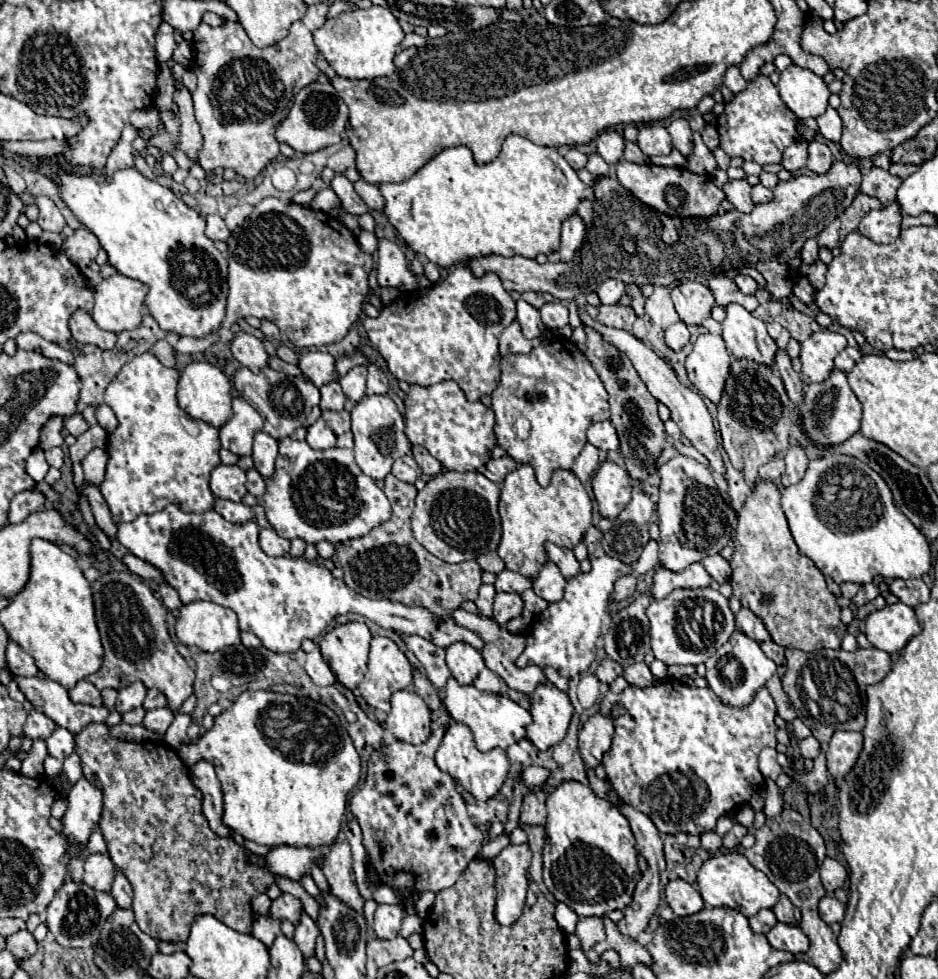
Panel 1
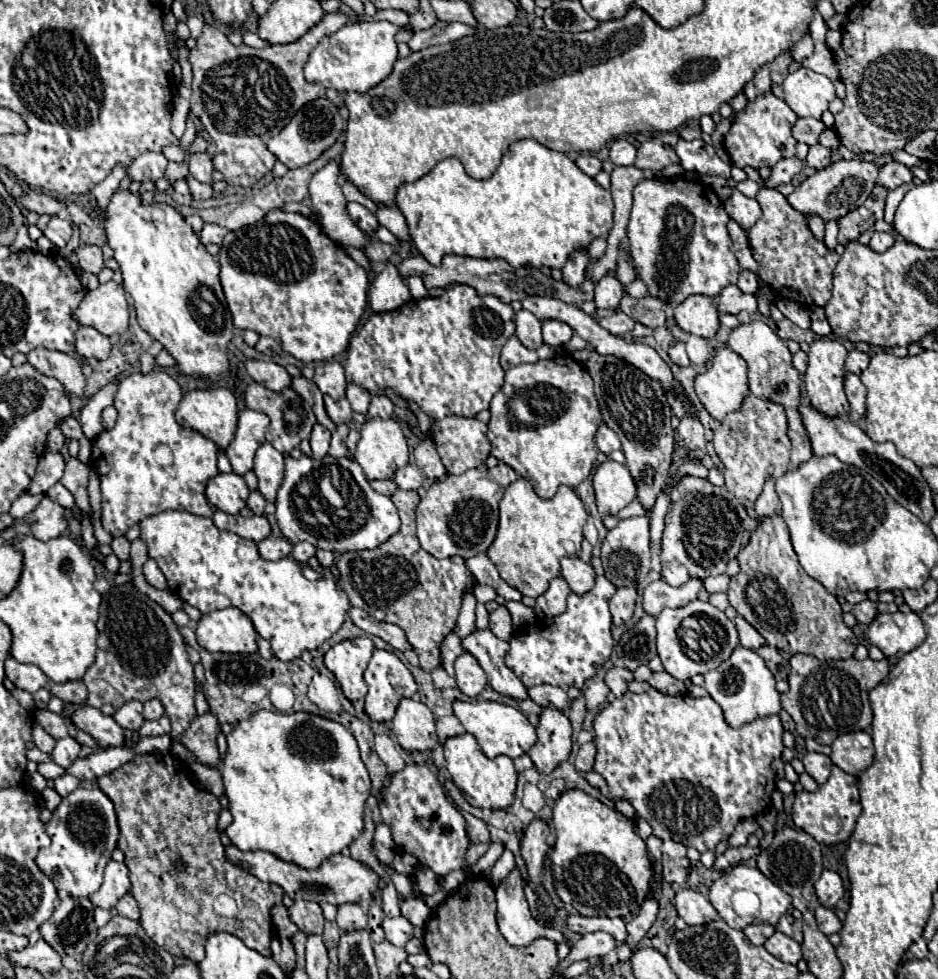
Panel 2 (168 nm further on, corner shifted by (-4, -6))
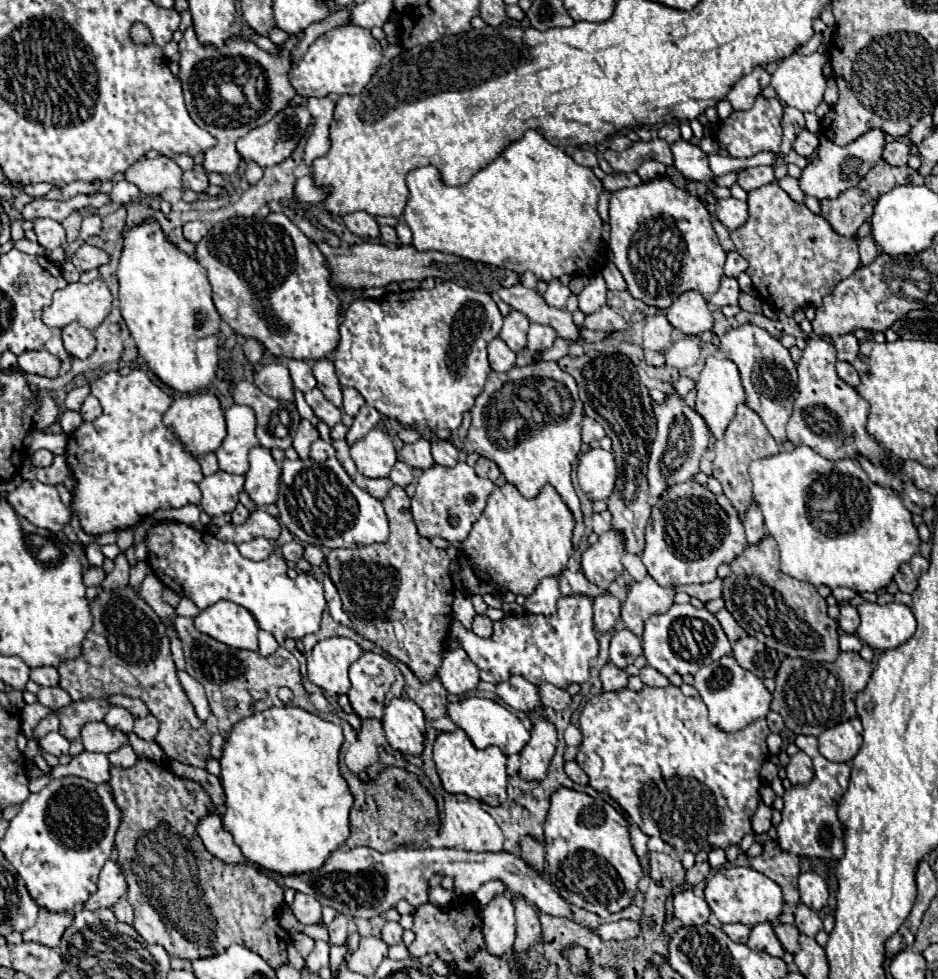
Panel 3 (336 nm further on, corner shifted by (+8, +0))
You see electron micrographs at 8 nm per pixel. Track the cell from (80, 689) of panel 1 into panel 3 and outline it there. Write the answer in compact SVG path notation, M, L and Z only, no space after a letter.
M38 666L30 670L30 678L40 686L58 686L58 670L52 666Z

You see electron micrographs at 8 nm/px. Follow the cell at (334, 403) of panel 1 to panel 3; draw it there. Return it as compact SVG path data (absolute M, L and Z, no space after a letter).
M318 388L306 392L304 398L306 398L306 402L310 404L310 408L314 410L314 414L316 414L324 424L328 424L330 428L340 422L340 410L338 410L330 400L326 400L324 394L322 394Z

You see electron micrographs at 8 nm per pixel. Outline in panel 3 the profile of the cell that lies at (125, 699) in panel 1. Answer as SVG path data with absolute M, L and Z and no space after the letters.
M112 706L104 718L104 722L110 726L110 728L116 728L120 732L132 732L132 726L134 726L134 718L132 714L126 710L126 708L118 708L118 706Z

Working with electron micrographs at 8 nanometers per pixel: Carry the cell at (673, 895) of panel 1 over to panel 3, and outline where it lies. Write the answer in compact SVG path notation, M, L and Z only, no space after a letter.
M692 890L674 894L674 916L684 926L702 926L708 922L710 906L704 898L698 898Z

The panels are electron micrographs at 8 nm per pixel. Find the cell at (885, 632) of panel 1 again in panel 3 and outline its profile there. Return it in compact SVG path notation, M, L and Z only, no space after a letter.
M864 602L858 606L860 626L856 636L874 650L890 650L904 644L916 630L916 618L904 604L886 606Z

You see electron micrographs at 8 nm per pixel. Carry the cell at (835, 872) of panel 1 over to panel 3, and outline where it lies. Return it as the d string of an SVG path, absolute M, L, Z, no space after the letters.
M802 872L798 880L798 892L800 892L800 902L806 904L812 910L822 910L828 902L828 886L826 882L814 874L814 872Z

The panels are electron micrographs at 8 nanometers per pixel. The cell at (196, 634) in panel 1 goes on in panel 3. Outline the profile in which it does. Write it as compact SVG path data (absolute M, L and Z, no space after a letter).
M220 600L214 606L202 610L194 624L200 632L216 638L218 642L242 648L242 650L258 650L258 626L256 618L244 610L244 606L238 606L228 600Z

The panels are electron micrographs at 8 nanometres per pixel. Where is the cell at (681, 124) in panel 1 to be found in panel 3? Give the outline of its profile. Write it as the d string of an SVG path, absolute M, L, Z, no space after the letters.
M678 140L672 144L672 154L674 154L674 166L686 180L690 182L712 182L714 180L714 174L708 166L708 158L696 144Z

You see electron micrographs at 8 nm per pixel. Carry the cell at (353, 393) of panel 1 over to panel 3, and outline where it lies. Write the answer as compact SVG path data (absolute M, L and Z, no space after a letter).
M344 388L342 394L344 394L344 412L354 418L354 416L358 414L358 410L364 406L366 400L364 400L362 394L360 394L358 390L354 390L354 388Z

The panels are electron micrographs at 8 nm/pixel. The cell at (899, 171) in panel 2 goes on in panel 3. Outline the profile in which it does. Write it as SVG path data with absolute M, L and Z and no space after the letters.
M890 140L884 148L882 158L892 166L906 166L910 158L910 144L900 142L900 140Z

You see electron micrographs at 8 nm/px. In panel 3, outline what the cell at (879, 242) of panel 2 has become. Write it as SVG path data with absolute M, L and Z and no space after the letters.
M866 236L864 240L860 240L858 248L860 248L862 266L868 266L868 264L872 264L872 262L874 262L874 258L878 256L878 246L872 242L872 238L870 238L870 236Z

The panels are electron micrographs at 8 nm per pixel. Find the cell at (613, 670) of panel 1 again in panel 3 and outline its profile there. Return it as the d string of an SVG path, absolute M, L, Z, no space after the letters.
M608 662L608 664L600 670L600 680L602 680L602 686L604 686L606 692L608 692L608 690L616 692L616 690L622 690L622 688L628 686L628 674L626 674L626 670L614 666L612 662Z

